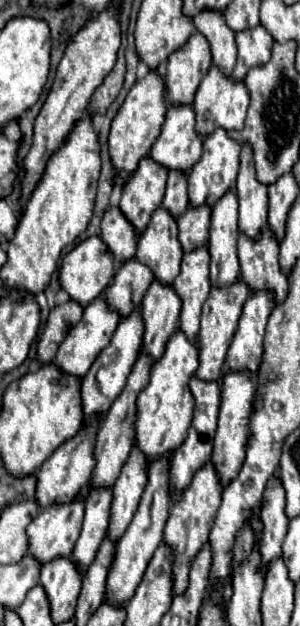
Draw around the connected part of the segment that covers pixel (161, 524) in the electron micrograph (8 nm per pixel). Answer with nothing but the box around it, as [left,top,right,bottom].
[103,460,171,608]

